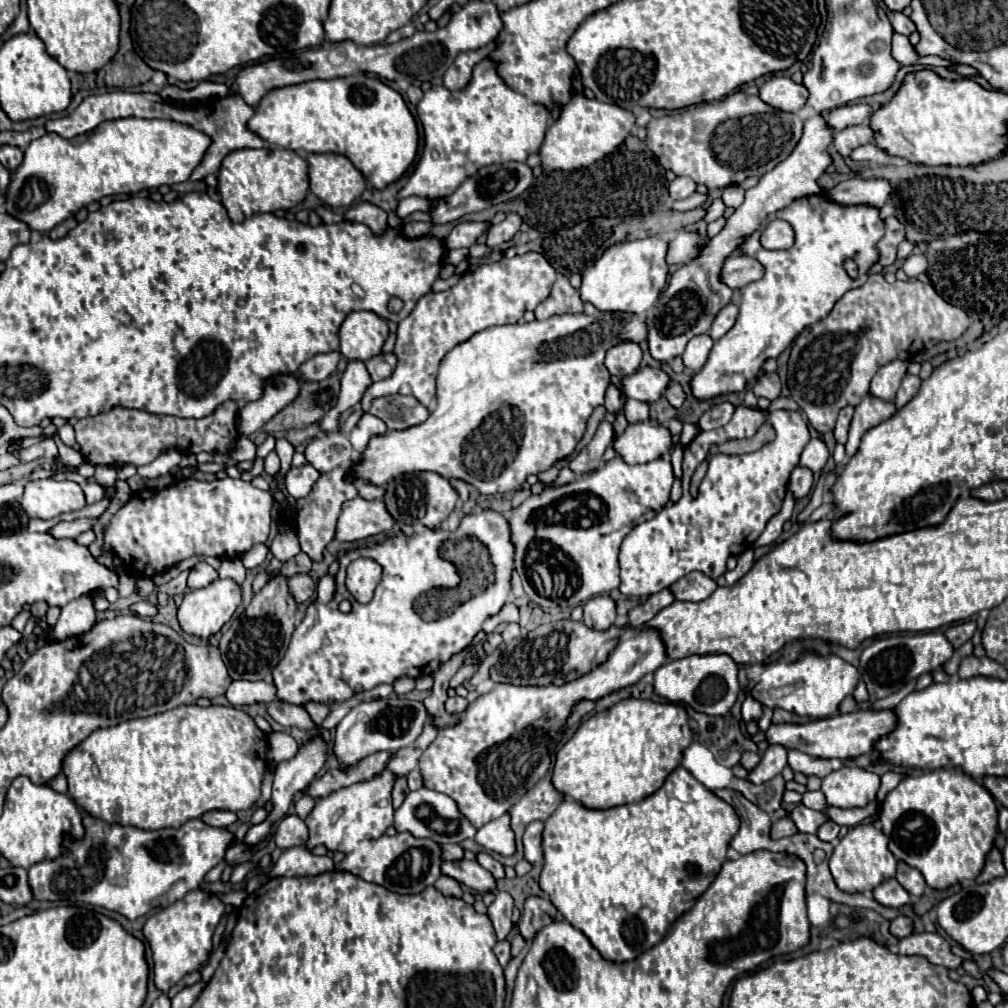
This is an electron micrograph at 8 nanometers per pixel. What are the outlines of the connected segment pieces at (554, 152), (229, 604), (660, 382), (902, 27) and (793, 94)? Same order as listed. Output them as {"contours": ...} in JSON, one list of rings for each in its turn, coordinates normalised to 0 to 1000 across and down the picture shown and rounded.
{"contours":[[[[571,92],[560,106],[554,116],[542,130],[542,138],[538,144],[538,164],[544,168],[577,168],[585,166],[587,162],[599,158],[601,154],[609,152],[609,148],[629,130],[631,116],[627,110],[621,110],[613,104],[595,102],[591,98],[581,98]]],[[[214,574],[206,582],[187,586],[183,590],[181,600],[177,602],[179,622],[188,630],[206,634],[208,630],[216,628],[224,616],[228,616],[228,612],[232,610],[232,606],[238,598],[240,598],[240,582],[236,578],[232,578],[232,574]]],[[[637,364],[629,372],[617,376],[617,384],[619,384],[617,390],[625,396],[651,400],[655,392],[661,390],[665,380],[667,380],[665,372],[659,370],[655,364]]],[[[887,13],[885,17],[885,27],[889,33],[895,33],[895,35],[903,35],[905,31],[909,31],[907,23],[903,21],[903,17],[899,17],[897,13]]],[[[768,74],[754,88],[754,96],[758,102],[784,112],[792,112],[800,104],[802,94],[804,92],[796,82],[788,82],[784,76],[778,74]]]]}

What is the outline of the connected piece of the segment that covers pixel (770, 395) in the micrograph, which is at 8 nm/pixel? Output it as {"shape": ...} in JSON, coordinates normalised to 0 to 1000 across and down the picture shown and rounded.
{"shape":[[[770,370],[754,372],[746,388],[748,388],[750,394],[760,394],[760,396],[768,398],[770,394],[774,394],[774,376],[772,376],[772,372]]]}

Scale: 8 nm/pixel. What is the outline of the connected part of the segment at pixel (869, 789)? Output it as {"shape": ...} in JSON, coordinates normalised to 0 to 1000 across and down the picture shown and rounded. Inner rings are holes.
{"shape":[[[835,761],[815,773],[815,787],[823,801],[859,801],[869,793],[873,771],[853,761]]]}

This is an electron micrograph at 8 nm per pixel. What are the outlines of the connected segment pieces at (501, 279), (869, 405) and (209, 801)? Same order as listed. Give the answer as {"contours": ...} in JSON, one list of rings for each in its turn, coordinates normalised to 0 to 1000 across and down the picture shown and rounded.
{"contours":[[[[522,251],[522,253],[512,253],[508,257],[500,255],[492,261],[486,263],[476,263],[470,269],[462,269],[456,279],[437,291],[425,291],[421,293],[411,309],[395,320],[395,330],[393,330],[393,342],[391,342],[391,352],[395,356],[391,370],[385,376],[379,376],[375,380],[369,380],[361,394],[359,394],[359,406],[365,408],[369,404],[369,398],[375,394],[385,394],[385,392],[409,392],[413,394],[421,404],[429,404],[433,398],[433,372],[435,372],[435,362],[440,356],[440,352],[450,346],[452,342],[464,338],[470,330],[480,328],[488,322],[502,322],[502,320],[514,320],[520,314],[520,309],[530,309],[534,301],[538,301],[544,293],[546,287],[552,279],[552,269],[550,265],[536,253],[536,251]]],[[[859,392],[849,402],[849,408],[847,408],[847,414],[845,414],[843,434],[841,434],[841,439],[839,439],[841,453],[845,453],[849,449],[851,441],[853,441],[853,434],[857,432],[857,428],[861,428],[861,426],[873,422],[875,418],[883,416],[887,410],[889,410],[887,400],[877,398],[877,396],[871,396],[867,392]]],[[[181,699],[145,713],[131,713],[113,721],[97,723],[83,733],[63,753],[62,765],[67,771],[67,783],[75,799],[87,809],[137,822],[179,820],[206,805],[244,805],[258,793],[264,765],[264,729],[252,713],[230,699]]]]}

